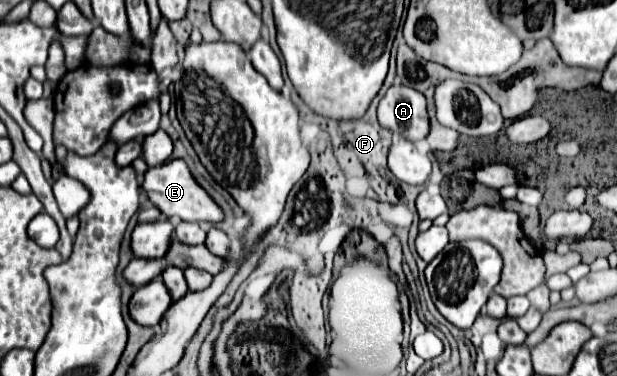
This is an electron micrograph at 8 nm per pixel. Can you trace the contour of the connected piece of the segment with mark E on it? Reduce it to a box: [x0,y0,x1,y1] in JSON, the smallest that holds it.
[141,159,223,221]

